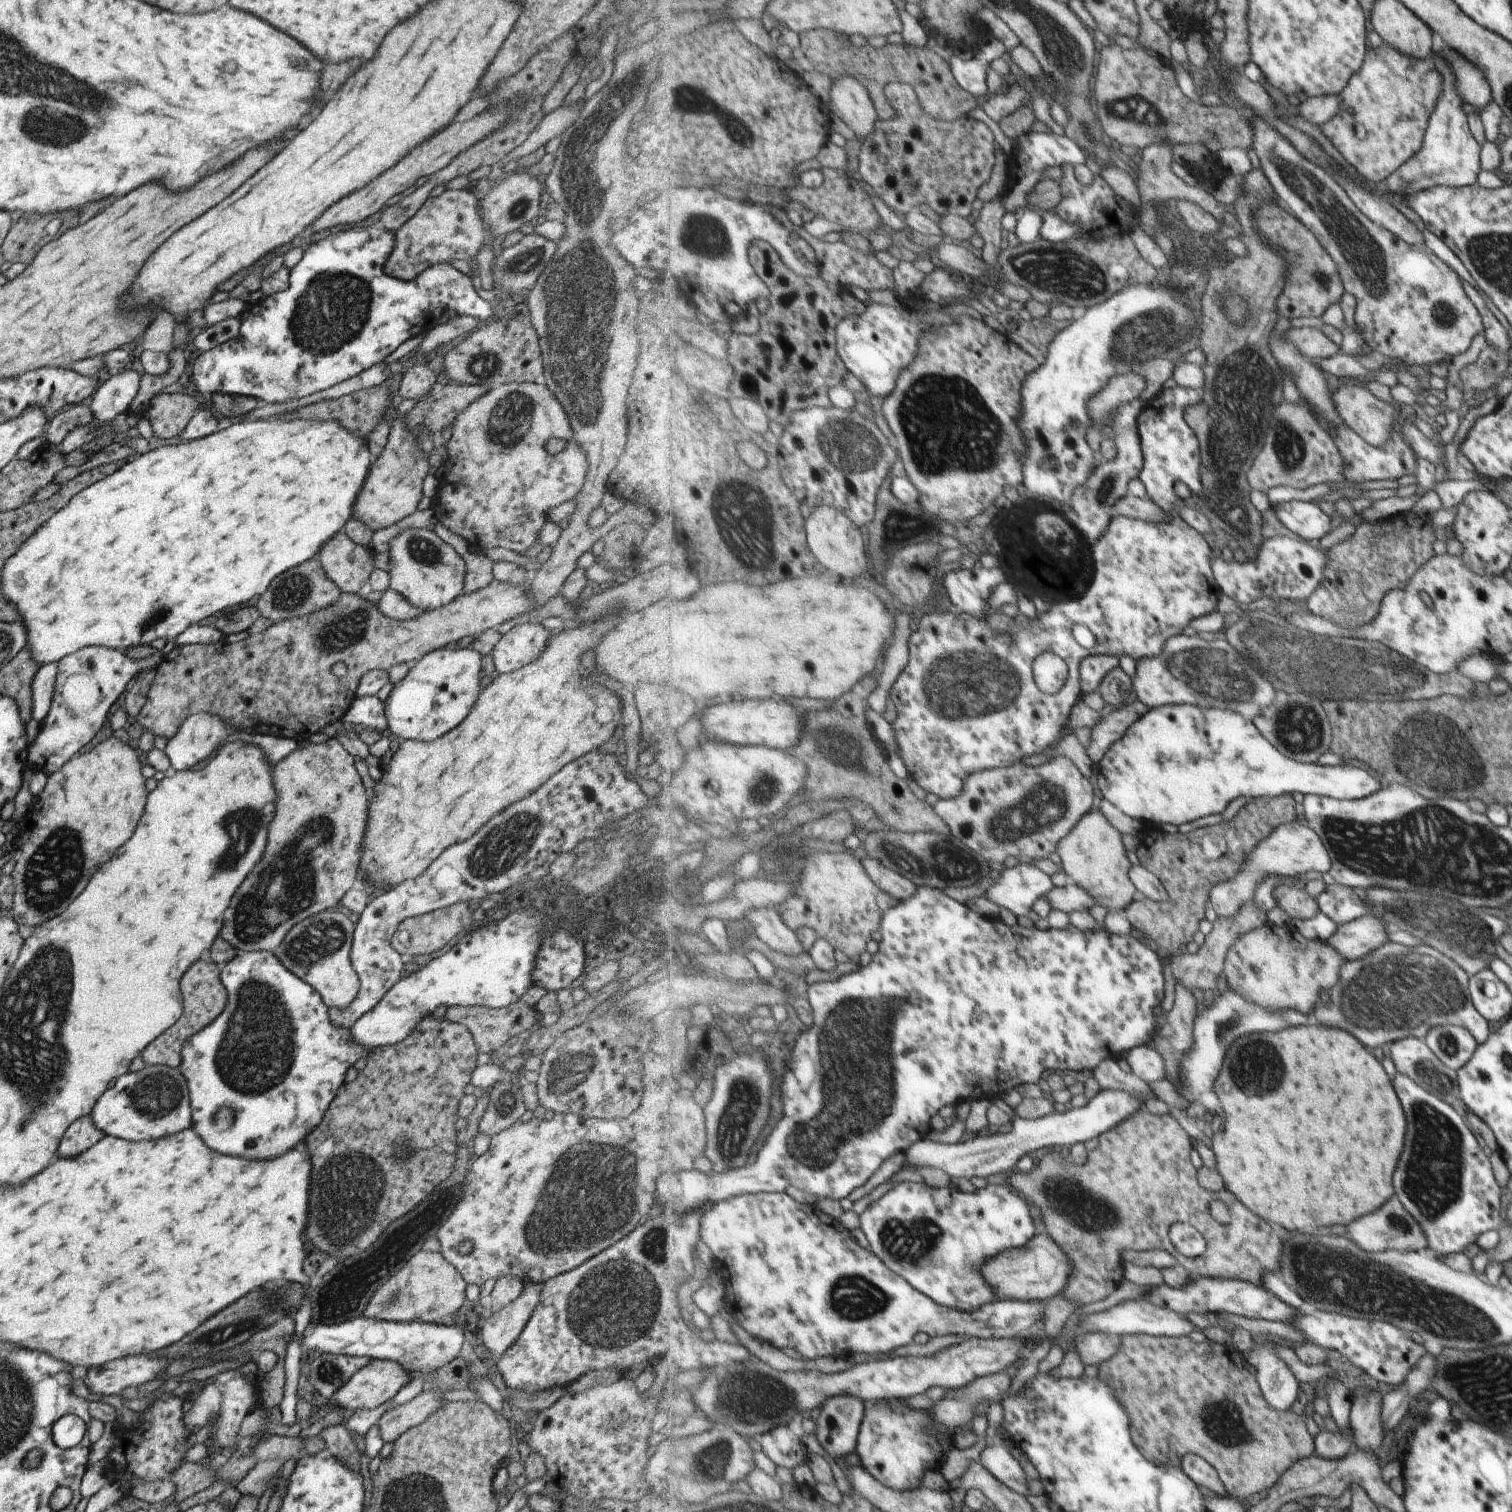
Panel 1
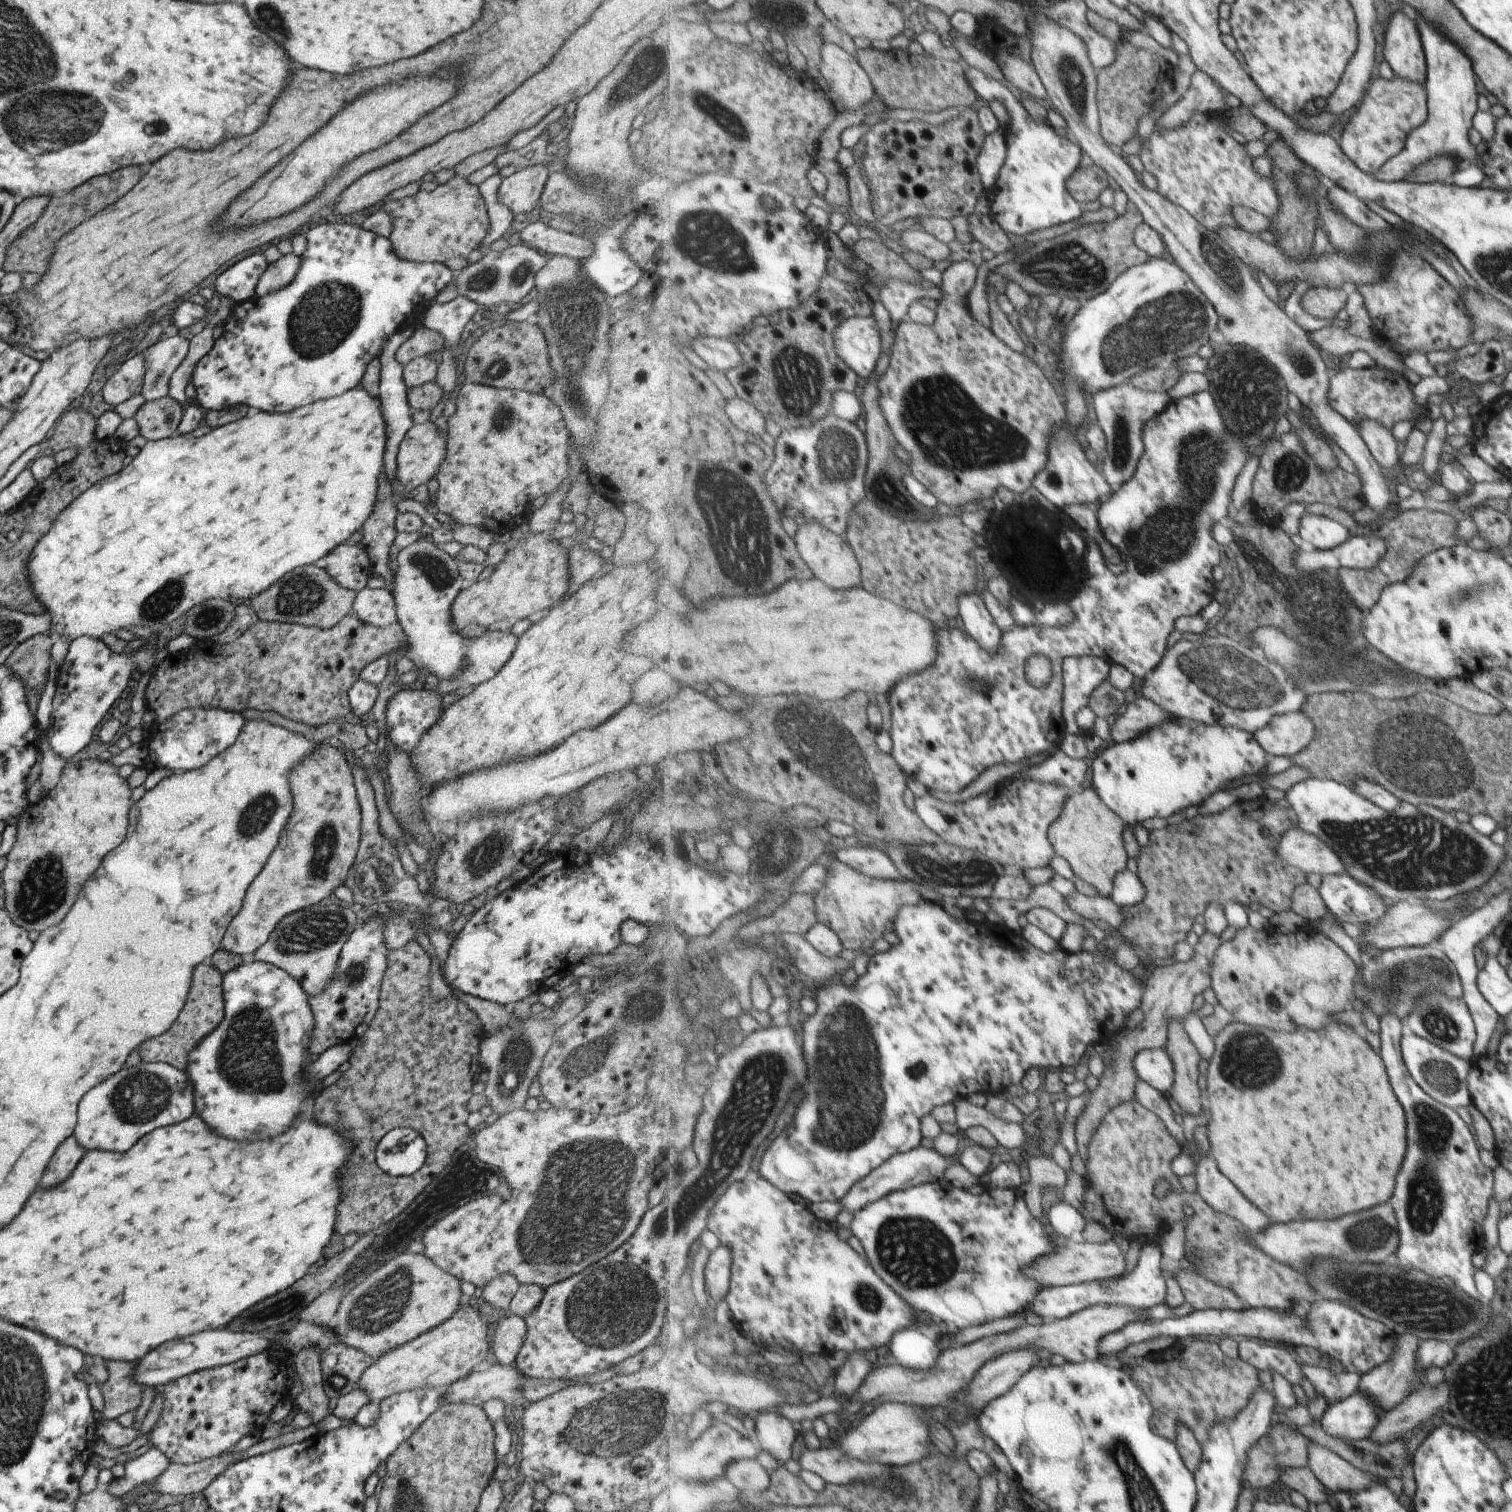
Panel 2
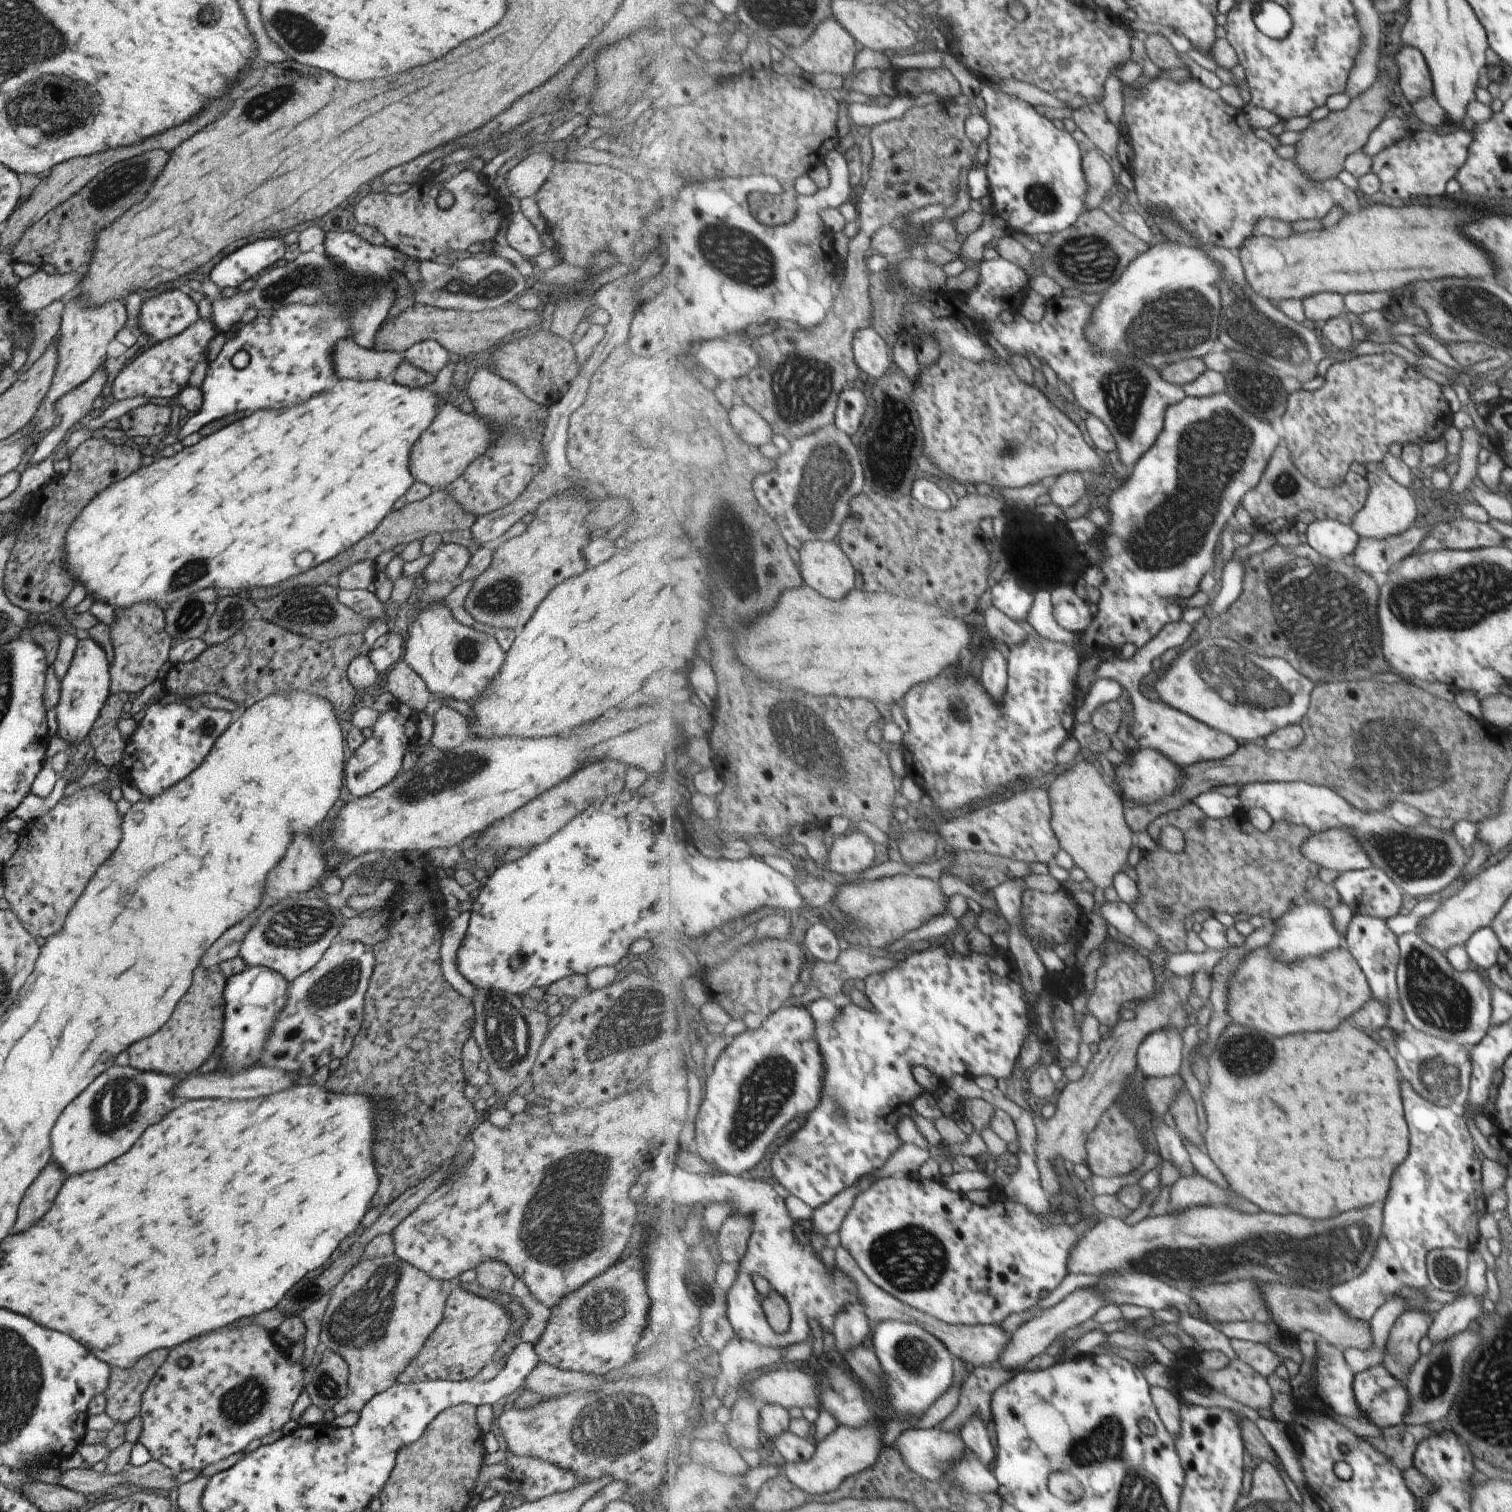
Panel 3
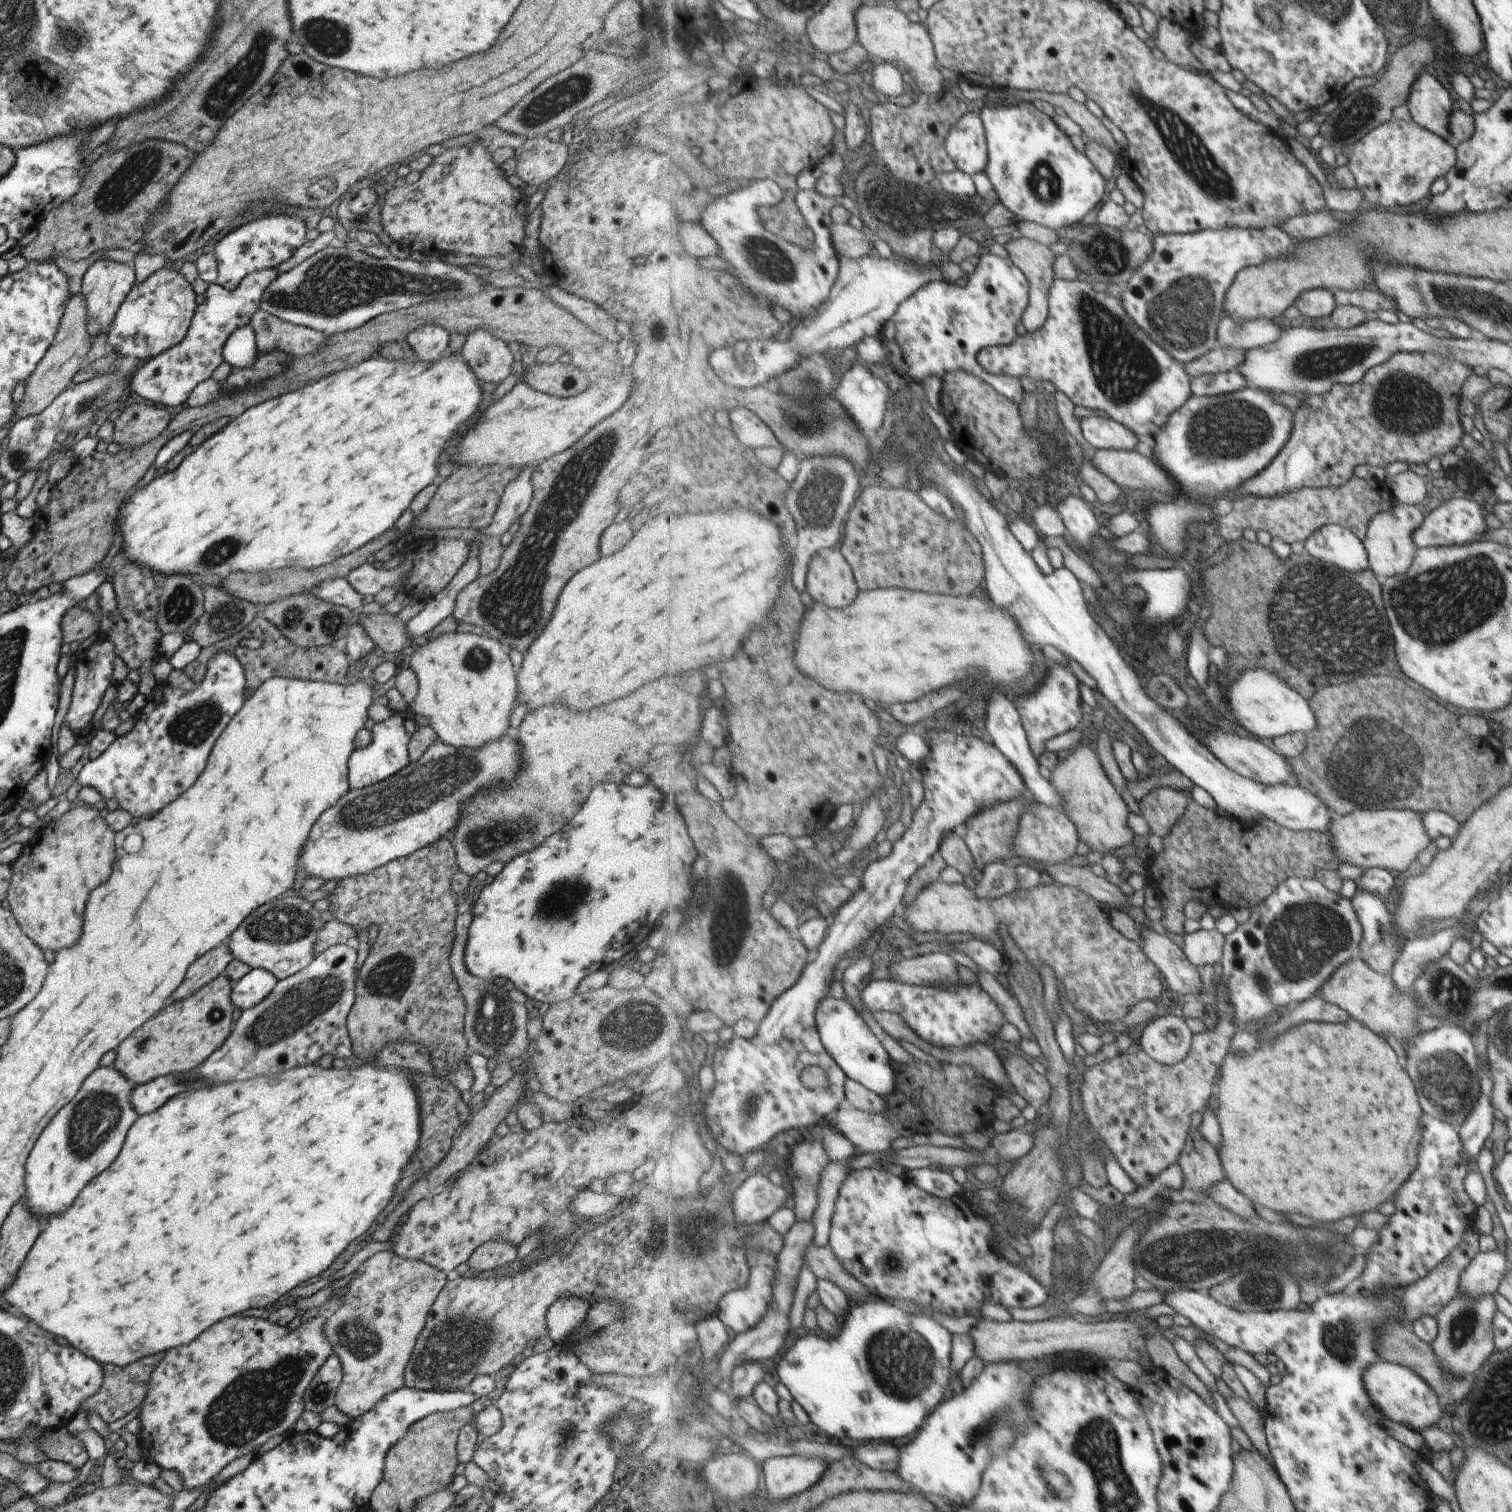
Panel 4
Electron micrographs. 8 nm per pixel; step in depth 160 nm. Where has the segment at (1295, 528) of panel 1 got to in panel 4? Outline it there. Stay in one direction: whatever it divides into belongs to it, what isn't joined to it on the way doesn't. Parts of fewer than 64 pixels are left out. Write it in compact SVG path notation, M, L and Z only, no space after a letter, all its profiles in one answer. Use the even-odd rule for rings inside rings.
M1332 523L1322 528L1306 542L1306 549L1314 558L1346 572L1369 569L1366 548L1348 527Z

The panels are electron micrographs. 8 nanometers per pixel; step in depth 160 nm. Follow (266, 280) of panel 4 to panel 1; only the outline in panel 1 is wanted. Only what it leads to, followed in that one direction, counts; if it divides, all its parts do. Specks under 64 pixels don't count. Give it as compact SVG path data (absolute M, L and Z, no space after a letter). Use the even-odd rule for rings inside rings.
M122 370L106 380L92 398L90 410L100 422L115 420L129 411L140 388L140 374L134 370Z

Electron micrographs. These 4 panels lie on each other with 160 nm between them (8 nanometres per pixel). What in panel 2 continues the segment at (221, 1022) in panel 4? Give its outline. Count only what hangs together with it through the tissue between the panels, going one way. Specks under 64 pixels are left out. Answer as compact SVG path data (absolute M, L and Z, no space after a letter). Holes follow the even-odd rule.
M198 964L194 968L194 976L192 976L192 984L190 984L190 992L188 992L188 1000L176 1022L168 1032L152 1038L150 1042L144 1042L140 1046L140 1056L142 1063L167 1063L174 1066L177 1070L186 1071L189 1056L212 1032L220 1025L224 1019L224 990L223 990L223 975L211 964Z

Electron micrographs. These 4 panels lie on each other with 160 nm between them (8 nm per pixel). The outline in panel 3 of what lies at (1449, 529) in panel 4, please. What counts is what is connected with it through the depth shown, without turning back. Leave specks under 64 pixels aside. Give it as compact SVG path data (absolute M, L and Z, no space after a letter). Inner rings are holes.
M1421 521L1416 525L1384 539L1360 538L1356 552L1347 563L1372 576L1380 586L1386 581L1386 574L1402 560L1414 554L1413 551L1431 531L1431 526L1426 526Z

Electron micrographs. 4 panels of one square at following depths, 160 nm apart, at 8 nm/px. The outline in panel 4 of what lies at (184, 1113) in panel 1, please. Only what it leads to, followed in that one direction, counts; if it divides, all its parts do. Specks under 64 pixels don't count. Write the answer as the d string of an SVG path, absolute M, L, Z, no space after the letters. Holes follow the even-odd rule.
M98 1068L96 1072L90 1074L90 1078L86 1078L86 1082L78 1090L76 1098L70 1104L66 1104L52 1118L50 1126L46 1126L46 1130L40 1134L40 1138L26 1162L28 1208L30 1208L30 1214L40 1216L40 1222L50 1220L50 1216L54 1216L54 1214L66 1212L68 1207L74 1204L78 1194L81 1194L82 1190L118 1157L130 1126L139 1118L136 1110L130 1104L130 1096L132 1096L134 1088L136 1086L130 1084L122 1074L118 1073L118 1070Z

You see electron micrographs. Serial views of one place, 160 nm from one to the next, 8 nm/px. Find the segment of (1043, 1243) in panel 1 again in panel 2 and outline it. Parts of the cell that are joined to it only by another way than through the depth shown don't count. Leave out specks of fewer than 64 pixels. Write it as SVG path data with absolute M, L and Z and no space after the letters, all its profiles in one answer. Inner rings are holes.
M1050 1153L1034 1157L1027 1164L1026 1183L1021 1188L1032 1214L1041 1217L1043 1211L1041 1194L1050 1189L1064 1189L1068 1186L1068 1172L1056 1162ZM1052 1224L1046 1226L1046 1232L1052 1233L1054 1241L1058 1241L1058 1252L1056 1254L1046 1254L1040 1258L1040 1262L1036 1262L1034 1266L1026 1268L1024 1272L1038 1280L1042 1286L1060 1287L1060 1286L1073 1286L1078 1284L1085 1284L1095 1281L1104 1281L1122 1277L1128 1270L1126 1264L1126 1253L1118 1248L1118 1244L1114 1240L1106 1242L1106 1244L1090 1243L1081 1239L1061 1238L1060 1234L1055 1231Z

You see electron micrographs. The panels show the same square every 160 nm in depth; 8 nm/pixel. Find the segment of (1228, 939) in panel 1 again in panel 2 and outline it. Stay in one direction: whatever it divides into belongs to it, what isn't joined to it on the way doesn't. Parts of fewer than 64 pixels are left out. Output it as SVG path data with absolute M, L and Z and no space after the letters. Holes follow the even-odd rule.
M1207 932L1201 936L1197 945L1197 954L1188 962L1177 962L1172 966L1160 966L1151 971L1147 984L1146 995L1142 1002L1142 1012L1145 1019L1140 1026L1134 1029L1124 1028L1110 1040L1112 1058L1099 1078L1099 1086L1090 1091L1089 1101L1082 1114L1077 1119L1075 1130L1075 1143L1078 1156L1086 1165L1089 1158L1089 1147L1095 1138L1106 1116L1122 1104L1136 1099L1136 1090L1141 1077L1135 1066L1138 1054L1145 1049L1167 1048L1170 1042L1170 1024L1172 1020L1185 1022L1186 1018L1194 1012L1194 1004L1198 994L1204 994L1208 988L1213 988L1213 967L1217 953L1223 946L1222 938L1218 934Z

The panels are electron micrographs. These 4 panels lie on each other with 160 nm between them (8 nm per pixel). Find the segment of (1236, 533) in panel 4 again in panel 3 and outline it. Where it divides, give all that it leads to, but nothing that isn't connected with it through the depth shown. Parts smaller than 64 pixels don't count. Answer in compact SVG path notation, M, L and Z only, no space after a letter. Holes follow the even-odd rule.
M1283 443L1278 446L1278 452L1274 454L1262 482L1244 496L1242 505L1258 529L1282 534L1282 530L1298 526L1298 518L1302 518L1306 511L1314 513L1317 519L1335 519L1351 526L1353 518L1365 509L1369 492L1370 482L1360 474L1350 474L1346 486L1318 486L1298 470L1292 452L1288 450L1287 444Z

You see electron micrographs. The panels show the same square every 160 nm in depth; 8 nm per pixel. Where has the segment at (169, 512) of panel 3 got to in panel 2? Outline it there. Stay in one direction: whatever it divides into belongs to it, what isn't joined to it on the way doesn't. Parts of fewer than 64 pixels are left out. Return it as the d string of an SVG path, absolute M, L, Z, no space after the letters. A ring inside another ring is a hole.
M360 385L336 396L318 400L310 406L296 408L288 414L272 414L258 412L256 416L242 418L238 422L226 424L222 428L214 428L206 436L194 438L176 434L171 438L158 442L146 442L138 455L124 466L118 474L110 476L89 490L86 490L77 500L74 500L54 522L52 526L34 546L28 556L28 580L34 596L41 600L50 614L52 626L50 635L60 636L68 640L81 637L102 639L104 634L112 634L118 630L130 631L132 625L150 628L152 631L168 628L174 620L184 616L196 604L206 600L246 600L265 592L272 584L282 580L293 569L313 565L314 562L326 557L336 546L344 543L354 532L365 525L374 510L380 486L380 474L384 468L384 450L386 450L386 424L380 408L380 398L369 394Z

